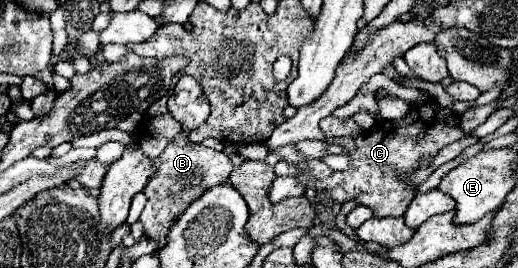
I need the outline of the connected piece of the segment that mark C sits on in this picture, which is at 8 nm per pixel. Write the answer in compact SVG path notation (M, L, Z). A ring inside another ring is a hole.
M435 100L409 104L409 112L401 120L381 120L375 128L361 130L355 140L355 152L349 154L349 168L333 172L327 180L311 182L317 194L327 200L345 204L353 200L359 206L373 210L375 218L403 216L411 200L415 198L415 186L405 180L421 168L421 160L435 156L443 146L463 138L465 132L459 126L459 116L453 108L443 108Z

